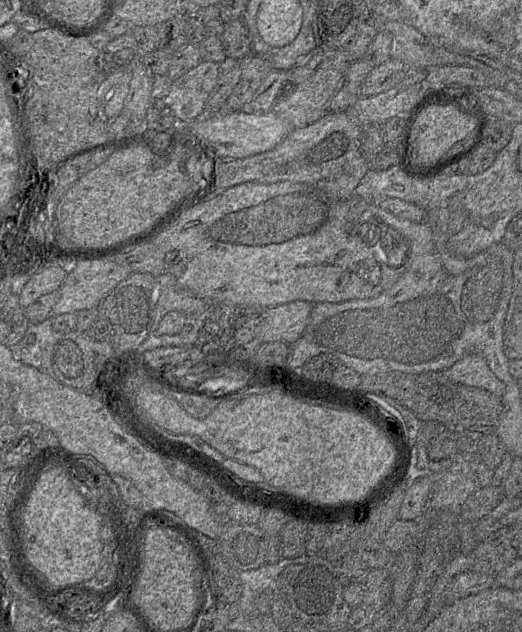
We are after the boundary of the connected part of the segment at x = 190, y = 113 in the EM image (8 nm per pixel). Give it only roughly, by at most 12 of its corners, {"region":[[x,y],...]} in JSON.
{"region":[[201,61],[172,82],[166,105],[177,121],[205,113],[219,63]]}

